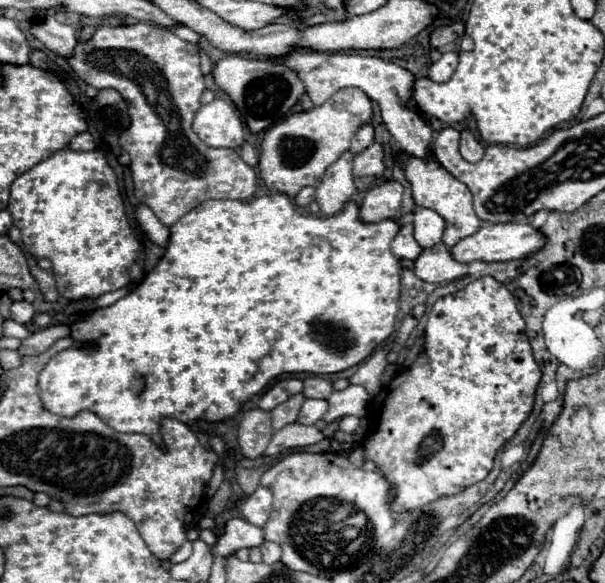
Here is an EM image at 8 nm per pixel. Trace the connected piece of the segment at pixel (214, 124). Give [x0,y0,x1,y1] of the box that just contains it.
[194,98,244,148]

